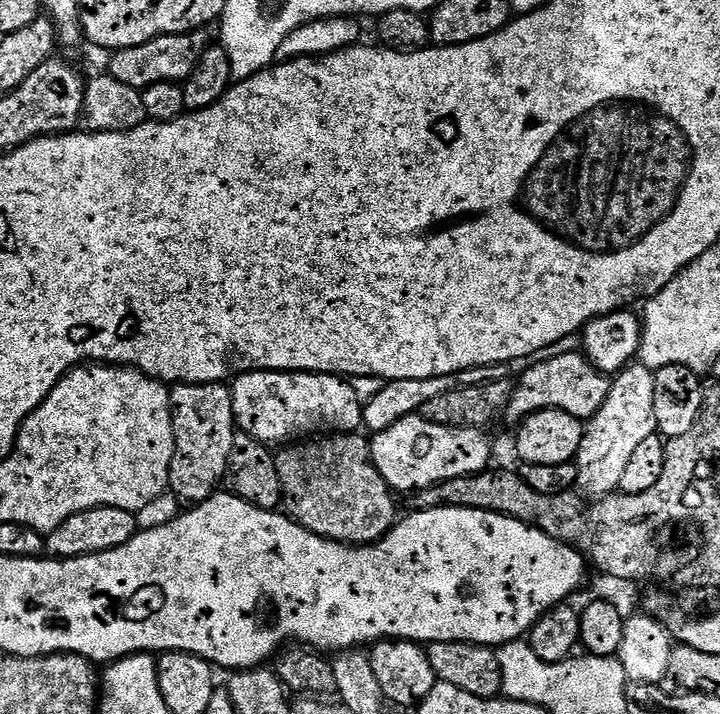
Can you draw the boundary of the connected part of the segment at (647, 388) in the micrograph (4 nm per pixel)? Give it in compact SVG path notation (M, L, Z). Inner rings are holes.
M633 362L621 372L615 373L608 385L606 402L587 421L582 446L574 461L578 470L576 488L585 497L599 498L613 495L622 482L622 473L626 471L636 447L645 438L656 432L654 422L654 378L655 371L639 362Z

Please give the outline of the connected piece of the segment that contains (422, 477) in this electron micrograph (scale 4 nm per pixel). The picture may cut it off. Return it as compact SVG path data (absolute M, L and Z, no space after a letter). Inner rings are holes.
M419 414L407 416L394 422L394 426L377 432L371 437L372 461L374 466L378 466L382 478L386 478L389 488L397 493L415 494L422 488L432 488L450 478L473 476L485 471L493 463L492 444L488 441L486 433L488 432L478 428L447 428L435 425L434 422L424 420Z

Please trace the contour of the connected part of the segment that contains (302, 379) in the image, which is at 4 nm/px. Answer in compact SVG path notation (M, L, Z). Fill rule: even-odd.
M241 372L230 387L237 429L269 446L287 446L321 434L352 434L364 422L364 405L342 376L322 372Z

